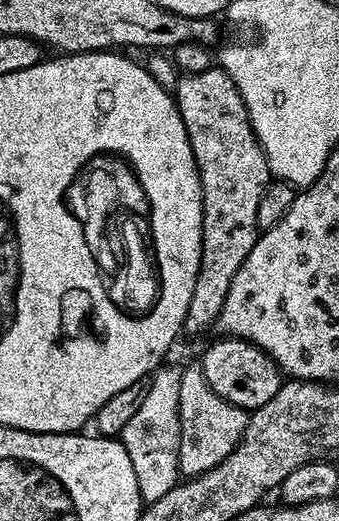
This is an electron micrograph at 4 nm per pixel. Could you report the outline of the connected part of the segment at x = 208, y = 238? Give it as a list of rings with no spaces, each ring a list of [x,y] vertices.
[[[211,68],[199,74],[187,74],[179,77],[176,89],[178,111],[184,120],[188,140],[192,144],[192,156],[196,160],[198,179],[202,185],[202,255],[200,272],[196,272],[196,288],[192,288],[192,300],[188,300],[185,333],[202,334],[218,321],[220,308],[228,297],[228,288],[232,288],[232,276],[240,272],[240,264],[252,252],[258,243],[259,228],[256,220],[256,208],[260,208],[260,196],[264,196],[272,181],[268,160],[262,151],[262,145],[254,134],[244,100],[232,84],[232,80],[220,68]]]

